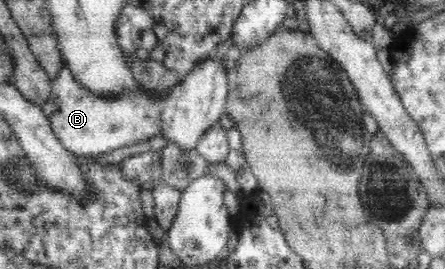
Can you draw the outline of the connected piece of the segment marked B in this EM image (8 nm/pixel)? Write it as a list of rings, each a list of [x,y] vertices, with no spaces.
[[[64,61],[59,76],[51,80],[49,102],[53,103],[53,111],[47,115],[52,132],[69,153],[78,157],[98,157],[162,133],[164,97],[147,94],[138,87],[137,90],[124,90],[119,98],[97,98],[89,90],[81,88],[74,77]]]

